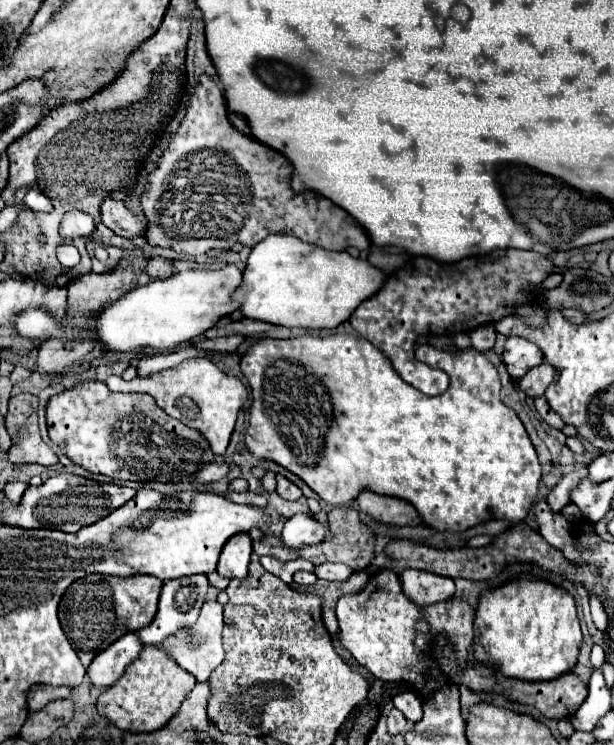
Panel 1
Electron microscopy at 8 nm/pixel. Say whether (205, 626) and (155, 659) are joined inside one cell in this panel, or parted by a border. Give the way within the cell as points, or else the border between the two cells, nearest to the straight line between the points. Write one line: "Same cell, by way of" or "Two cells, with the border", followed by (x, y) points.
Two cells, with the border (155, 645), (173, 658), (183, 670), (192, 674), (198, 683)

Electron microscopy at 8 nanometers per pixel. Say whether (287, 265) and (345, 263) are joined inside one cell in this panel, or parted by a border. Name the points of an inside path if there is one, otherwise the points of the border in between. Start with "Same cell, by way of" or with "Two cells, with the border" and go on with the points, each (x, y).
Same cell, by way of (314, 258)

